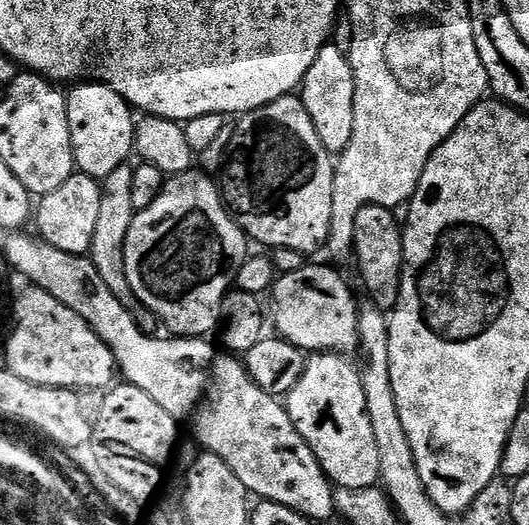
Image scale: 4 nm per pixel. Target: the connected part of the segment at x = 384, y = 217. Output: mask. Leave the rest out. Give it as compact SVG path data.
M369 204L356 215L354 228L355 263L361 271L361 280L369 291L368 299L382 310L391 310L401 297L401 234L403 231L396 220L394 209L379 204Z

